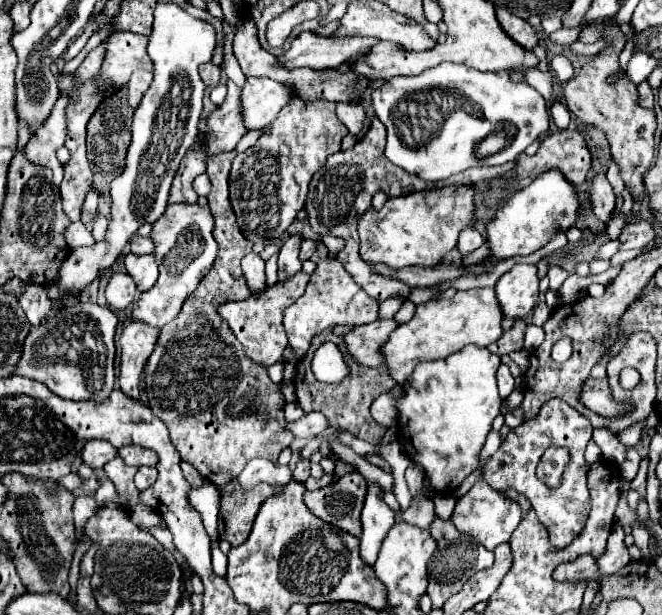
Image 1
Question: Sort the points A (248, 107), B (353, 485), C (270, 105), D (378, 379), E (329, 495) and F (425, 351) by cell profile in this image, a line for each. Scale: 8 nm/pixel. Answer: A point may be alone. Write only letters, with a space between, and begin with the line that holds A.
A C
B E
D
F

